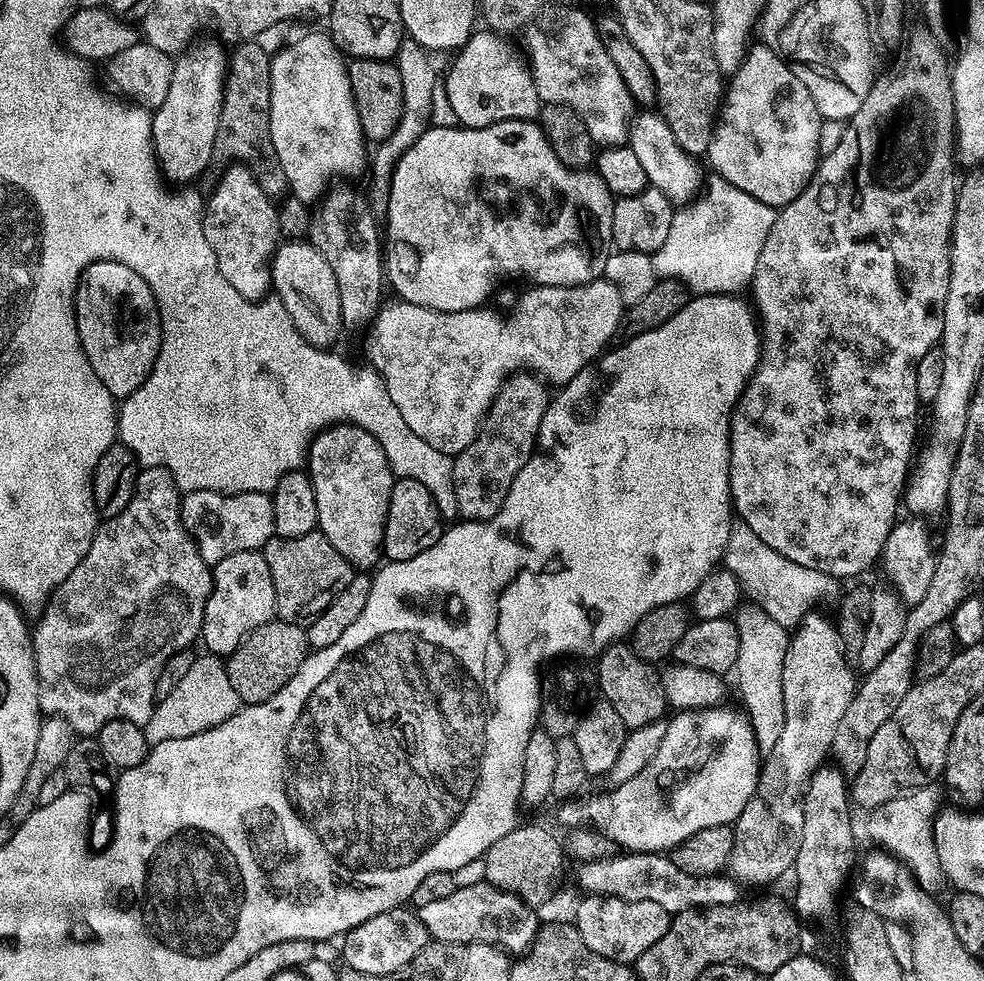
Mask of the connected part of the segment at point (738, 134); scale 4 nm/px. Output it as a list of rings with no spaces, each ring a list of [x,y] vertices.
[[[763,42],[753,43],[744,53],[744,60],[737,72],[731,73],[718,113],[716,128],[712,131],[712,141],[706,153],[706,160],[712,163],[711,171],[726,182],[738,186],[746,194],[758,198],[766,206],[774,209],[785,208],[812,181],[816,166],[822,157],[819,152],[819,128],[822,117],[810,90],[798,82],[788,61],[780,57],[773,48]]]

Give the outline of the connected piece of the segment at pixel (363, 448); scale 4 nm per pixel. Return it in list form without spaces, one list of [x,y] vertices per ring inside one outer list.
[[[333,424],[331,428],[325,428],[323,432],[316,433],[315,438],[312,439],[312,445],[308,447],[306,457],[306,471],[312,480],[314,498],[318,502],[316,519],[318,530],[327,538],[330,546],[334,546],[338,554],[342,554],[342,558],[352,563],[353,569],[375,569],[382,560],[386,514],[390,506],[390,490],[394,479],[390,462],[387,461],[382,446],[375,440],[373,434],[367,433],[357,425]]]

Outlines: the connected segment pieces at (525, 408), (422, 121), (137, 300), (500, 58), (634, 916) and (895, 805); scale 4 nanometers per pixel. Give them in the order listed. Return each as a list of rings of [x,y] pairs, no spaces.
[[[513,374],[488,407],[480,432],[453,459],[454,491],[464,520],[489,520],[502,510],[512,483],[536,450],[536,439],[550,405],[549,385],[536,374]]]
[[[410,38],[401,40],[399,50],[394,57],[396,69],[401,75],[403,88],[403,110],[402,118],[399,119],[398,126],[390,134],[390,138],[381,141],[373,158],[370,158],[370,168],[372,170],[368,176],[368,187],[366,192],[376,192],[376,184],[390,184],[396,164],[402,154],[406,152],[418,140],[424,131],[427,131],[428,121],[431,114],[432,94],[434,84],[438,79],[438,73],[431,62],[431,55],[427,49],[414,42]]]
[[[95,260],[76,286],[76,329],[94,374],[113,398],[134,394],[150,374],[160,349],[160,308],[146,283],[130,266]]]
[[[491,30],[475,31],[463,48],[455,53],[456,61],[443,77],[446,95],[459,123],[465,128],[489,128],[507,120],[535,121],[542,101],[532,81],[531,71],[519,55],[515,56],[501,37]]]
[[[591,894],[583,897],[585,900],[576,908],[574,923],[578,934],[582,934],[582,942],[594,950],[594,954],[602,954],[602,958],[610,958],[619,964],[635,965],[636,959],[670,926],[672,916],[662,910],[662,906],[655,902],[630,902],[617,896],[594,896]]]
[[[931,784],[924,788],[913,789],[902,796],[896,796],[890,802],[873,809],[868,824],[871,838],[882,847],[889,855],[894,856],[911,872],[916,884],[923,892],[931,896],[945,886],[945,876],[940,868],[938,852],[933,841],[934,818],[940,810],[940,792],[937,785]]]

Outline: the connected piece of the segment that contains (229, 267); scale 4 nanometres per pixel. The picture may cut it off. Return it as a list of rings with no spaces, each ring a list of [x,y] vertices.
[[[228,166],[220,176],[212,197],[204,206],[204,233],[210,250],[214,250],[216,270],[242,294],[242,298],[257,302],[265,299],[272,288],[272,253],[281,243],[280,216],[273,197],[258,186],[255,174],[247,166]]]

